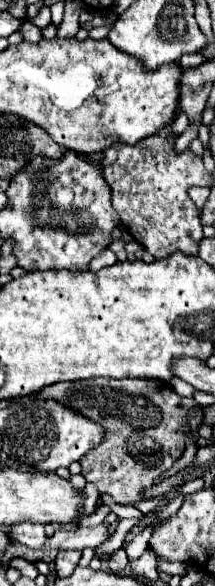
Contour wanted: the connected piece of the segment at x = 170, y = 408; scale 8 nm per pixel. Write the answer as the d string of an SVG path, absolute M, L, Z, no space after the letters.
M91 378L91 380L79 380L79 382L59 382L53 386L47 386L45 390L39 392L45 400L57 400L63 406L69 406L83 416L99 422L105 430L107 436L103 444L99 444L95 450L87 452L81 458L81 468L83 476L87 482L95 484L99 494L109 494L115 498L119 504L133 504L135 500L141 498L141 488L153 486L153 480L169 470L177 458L181 458L185 450L185 432L191 432L187 426L187 412L195 408L193 398L183 398L179 396L169 382L159 382L159 380L143 380L143 378Z

